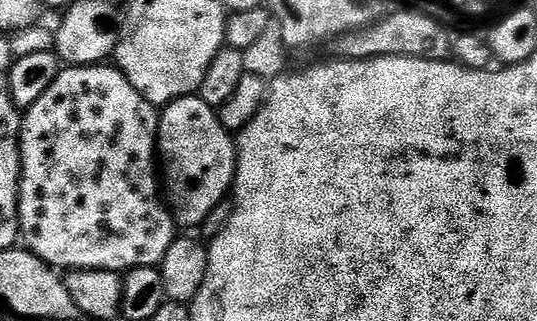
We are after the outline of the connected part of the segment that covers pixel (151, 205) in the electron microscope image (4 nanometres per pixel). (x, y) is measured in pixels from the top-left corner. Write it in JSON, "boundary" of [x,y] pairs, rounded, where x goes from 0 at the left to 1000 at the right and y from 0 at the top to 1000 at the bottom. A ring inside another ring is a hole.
{"boundary":[[[209,199],[140,202],[115,212],[106,231],[102,259],[95,259],[95,271],[88,271],[88,283],[80,283],[80,296],[73,296],[73,308],[65,308],[61,330],[45,343],[39,371],[35,695],[39,698],[37,748],[43,754],[45,773],[106,844],[197,838],[209,850],[231,854],[242,838],[298,829],[300,810],[311,791],[311,776],[324,751],[326,692],[296,598],[294,374],[294,330],[281,324],[266,296],[259,296],[259,283],[251,283],[251,271],[244,271],[244,259],[225,231],[223,215]]]}

